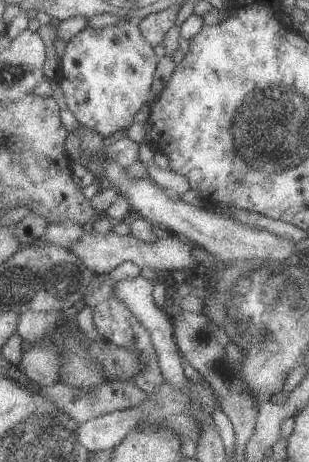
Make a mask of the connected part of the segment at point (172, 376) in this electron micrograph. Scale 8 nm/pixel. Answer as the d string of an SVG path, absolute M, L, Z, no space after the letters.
M140 274L134 279L123 279L116 282L116 299L129 309L129 312L145 327L145 330L149 333L149 339L153 349L155 349L155 355L157 355L157 365L159 365L159 371L164 381L173 383L175 389L181 389L185 387L187 379L183 375L183 369L181 369L181 355L175 345L173 337L173 328L169 314L162 309L158 309L155 306L152 297L152 285L149 280L145 280Z

